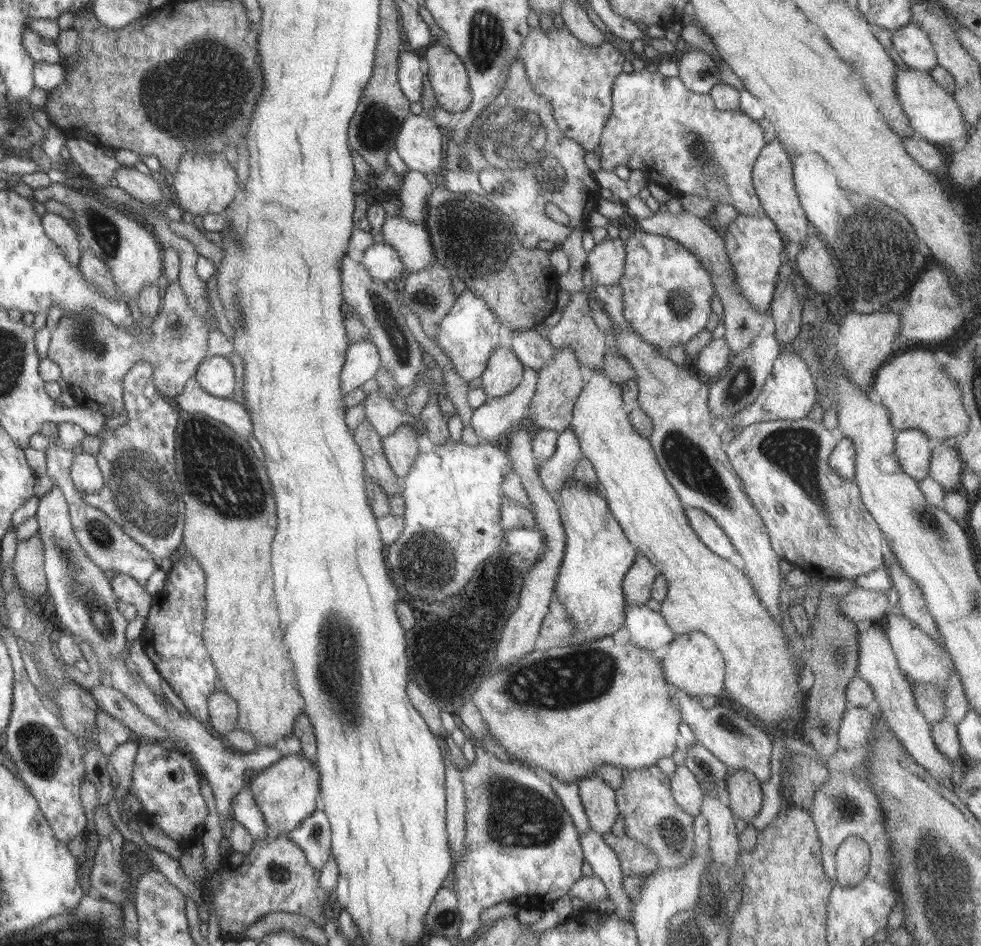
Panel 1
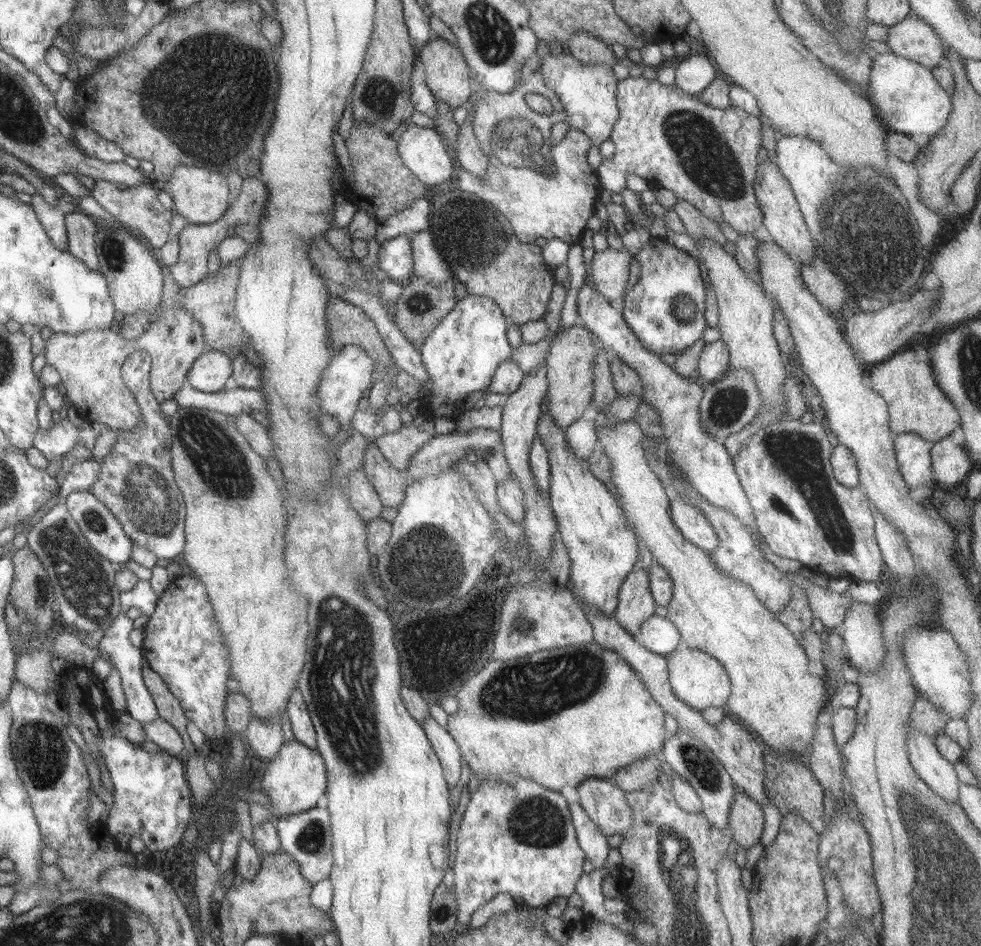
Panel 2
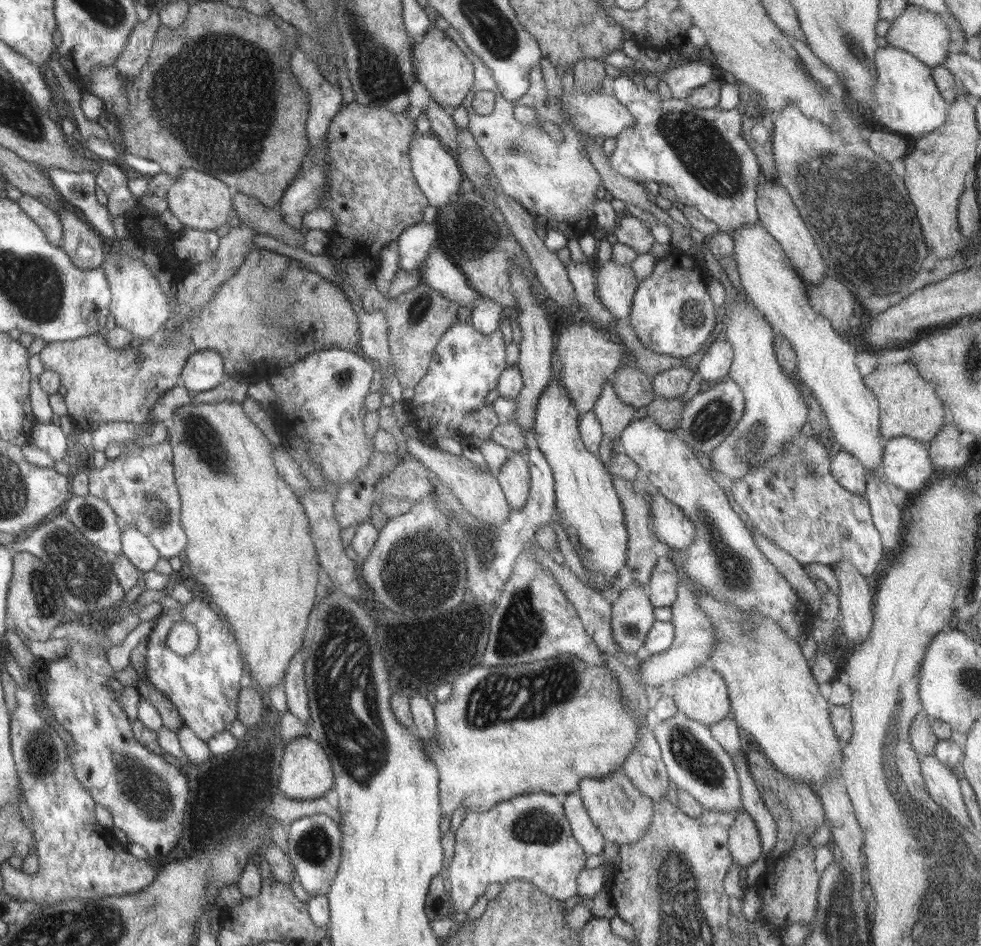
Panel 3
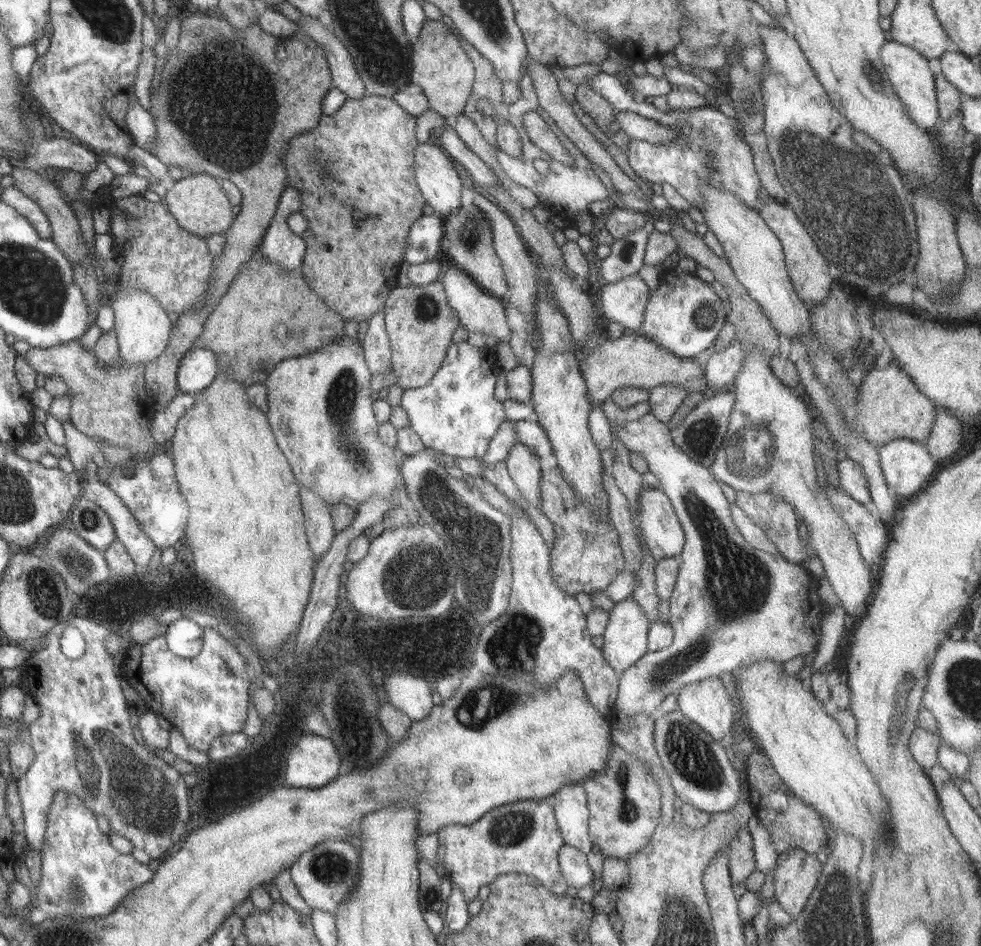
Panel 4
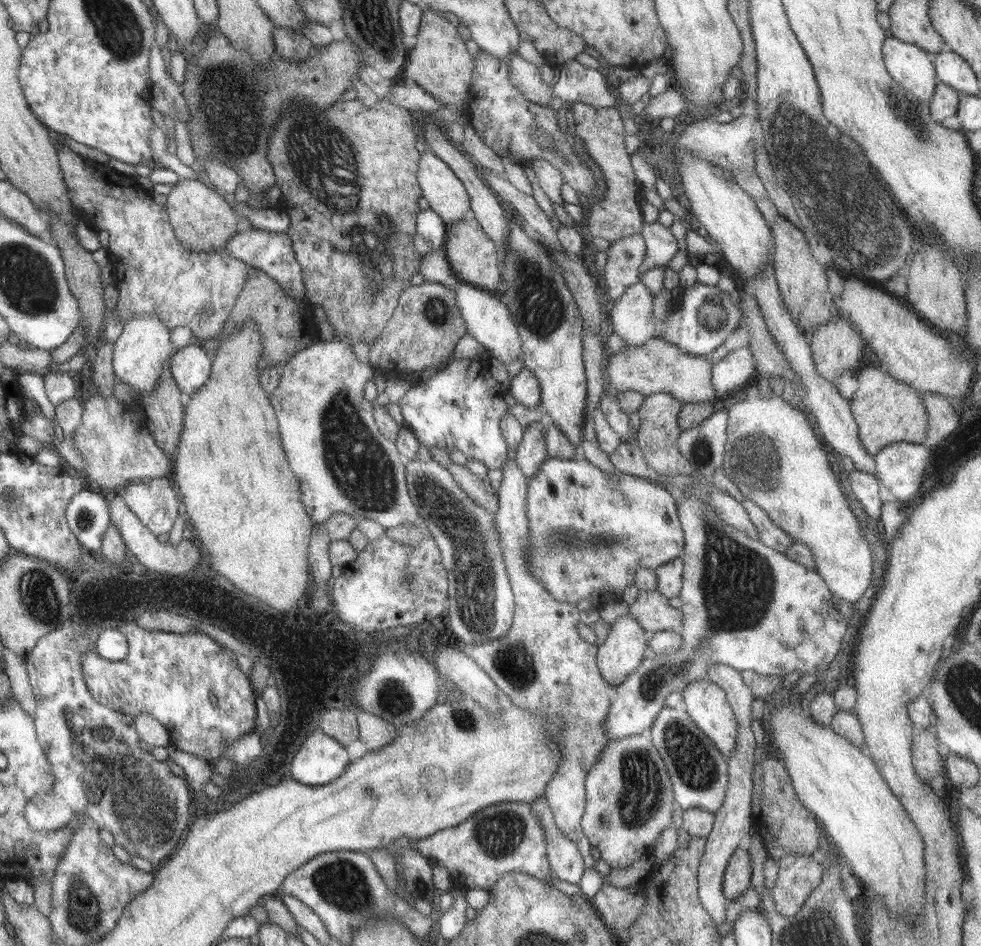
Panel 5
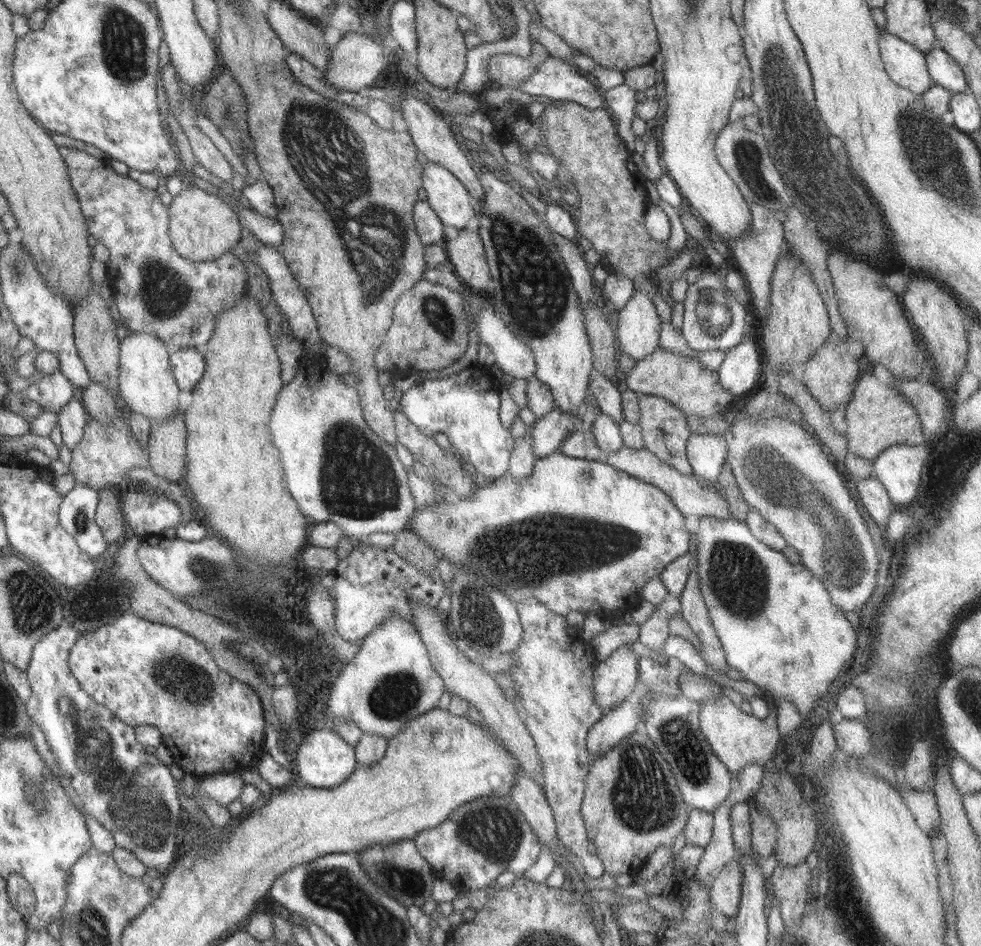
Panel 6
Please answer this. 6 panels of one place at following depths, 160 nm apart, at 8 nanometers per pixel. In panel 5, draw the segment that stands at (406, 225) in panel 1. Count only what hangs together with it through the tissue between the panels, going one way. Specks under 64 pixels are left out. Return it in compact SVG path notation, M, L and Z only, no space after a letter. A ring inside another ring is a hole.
M459 281L454 288L458 308L466 321L467 334L474 337L494 358L504 364L518 360L522 351L522 342L507 305L500 301L497 293L489 292L472 284Z

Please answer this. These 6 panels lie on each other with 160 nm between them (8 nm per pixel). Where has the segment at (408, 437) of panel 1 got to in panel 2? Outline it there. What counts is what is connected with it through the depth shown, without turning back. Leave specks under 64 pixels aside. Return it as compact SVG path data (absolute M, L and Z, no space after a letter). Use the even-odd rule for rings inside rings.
M416 416L411 425L403 425L398 432L375 437L374 441L393 466L401 472L406 471L416 452L437 434L434 423L430 417Z

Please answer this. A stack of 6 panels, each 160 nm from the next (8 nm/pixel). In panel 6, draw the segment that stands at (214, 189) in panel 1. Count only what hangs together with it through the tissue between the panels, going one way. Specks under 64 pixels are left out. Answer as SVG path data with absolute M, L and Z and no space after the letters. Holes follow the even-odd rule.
M196 186L184 187L180 194L173 196L171 209L171 241L175 251L191 262L209 262L231 252L240 241L240 222L236 211L216 196Z

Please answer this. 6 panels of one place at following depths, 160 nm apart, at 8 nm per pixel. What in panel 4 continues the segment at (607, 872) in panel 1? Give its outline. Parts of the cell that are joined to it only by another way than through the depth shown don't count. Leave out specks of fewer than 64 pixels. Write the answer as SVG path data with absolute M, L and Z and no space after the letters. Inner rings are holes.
M583 782L564 785L552 796L558 829L566 845L590 854L594 848L589 837L589 810Z

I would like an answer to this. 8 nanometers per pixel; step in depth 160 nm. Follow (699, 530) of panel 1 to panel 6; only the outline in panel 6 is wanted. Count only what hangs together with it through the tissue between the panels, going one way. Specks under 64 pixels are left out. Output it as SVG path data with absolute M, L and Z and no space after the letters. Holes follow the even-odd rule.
M558 450L551 455L537 458L532 474L526 478L519 479L507 472L490 486L474 489L467 500L460 499L459 503L450 503L444 500L429 507L417 508L411 518L409 528L406 529L427 542L435 550L437 556L443 556L451 564L461 564L465 568L471 568L471 572L483 576L484 580L488 580L488 584L499 588L515 605L525 598L535 596L550 612L555 612L560 616L566 616L568 612L576 610L576 612L584 614L592 612L598 617L614 621L619 611L628 613L640 601L641 588L646 582L659 576L673 560L687 554L691 548L692 533L686 529L684 518L685 516L676 508L672 499L652 484L616 470L612 465L606 464L604 459L595 461L576 458Z

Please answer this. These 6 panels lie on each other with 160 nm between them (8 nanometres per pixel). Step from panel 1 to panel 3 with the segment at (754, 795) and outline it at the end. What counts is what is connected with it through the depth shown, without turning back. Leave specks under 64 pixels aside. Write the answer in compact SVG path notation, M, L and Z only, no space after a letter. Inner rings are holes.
M741 809L729 831L729 851L737 868L748 868L762 854L758 828L748 812Z

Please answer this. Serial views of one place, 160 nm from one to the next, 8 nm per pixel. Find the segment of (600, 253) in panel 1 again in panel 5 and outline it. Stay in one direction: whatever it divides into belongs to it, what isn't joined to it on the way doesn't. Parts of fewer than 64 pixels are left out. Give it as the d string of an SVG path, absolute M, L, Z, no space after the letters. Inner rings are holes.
M636 283L627 288L618 300L612 302L608 316L608 330L616 332L628 347L644 345L657 336L658 320L653 311L653 296L645 284Z

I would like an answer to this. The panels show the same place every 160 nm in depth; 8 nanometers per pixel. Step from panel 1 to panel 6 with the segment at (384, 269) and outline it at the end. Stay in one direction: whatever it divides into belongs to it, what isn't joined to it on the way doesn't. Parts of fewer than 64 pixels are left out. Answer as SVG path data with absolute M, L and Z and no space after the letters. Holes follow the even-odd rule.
M418 200L413 208L413 222L420 242L425 246L434 244L443 247L446 237L442 222L429 206L428 201Z

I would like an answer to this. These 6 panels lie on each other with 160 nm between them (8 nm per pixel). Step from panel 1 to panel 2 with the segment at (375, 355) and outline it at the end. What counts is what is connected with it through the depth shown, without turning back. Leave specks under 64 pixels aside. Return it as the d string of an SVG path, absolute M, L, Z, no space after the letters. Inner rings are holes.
M348 345L334 354L334 358L327 366L320 382L321 386L318 388L317 399L320 401L320 408L324 409L324 414L331 414L338 420L341 430L347 430L351 426L358 410L358 402L364 396L364 390L372 386L376 363L367 350Z

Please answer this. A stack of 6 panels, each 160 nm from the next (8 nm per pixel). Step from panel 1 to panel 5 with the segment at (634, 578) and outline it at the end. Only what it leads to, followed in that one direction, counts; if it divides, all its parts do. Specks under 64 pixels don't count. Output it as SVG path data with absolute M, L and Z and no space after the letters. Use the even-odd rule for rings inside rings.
M629 613L611 624L607 638L597 650L597 663L604 681L612 689L622 685L640 665L650 634Z

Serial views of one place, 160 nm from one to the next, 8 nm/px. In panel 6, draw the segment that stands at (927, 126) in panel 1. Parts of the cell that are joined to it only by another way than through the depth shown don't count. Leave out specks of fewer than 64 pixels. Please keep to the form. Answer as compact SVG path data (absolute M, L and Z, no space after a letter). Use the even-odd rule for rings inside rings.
M886 31L878 40L885 71L897 85L917 95L926 92L933 85L924 51Z

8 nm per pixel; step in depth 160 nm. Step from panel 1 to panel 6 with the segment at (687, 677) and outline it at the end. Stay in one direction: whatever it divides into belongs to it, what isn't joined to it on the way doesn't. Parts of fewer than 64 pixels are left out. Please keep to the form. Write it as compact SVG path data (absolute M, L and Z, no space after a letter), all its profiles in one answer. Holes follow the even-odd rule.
M723 694L700 702L700 728L705 734L714 755L734 775L740 774L744 768L758 764L768 767L778 753L781 739L778 731L778 708L774 704L768 720L758 720L753 715L742 712L734 697Z

